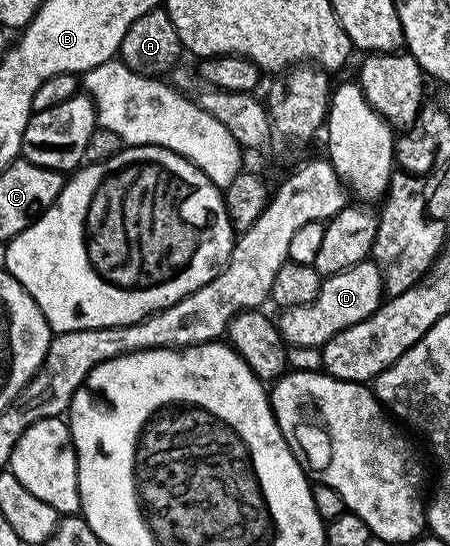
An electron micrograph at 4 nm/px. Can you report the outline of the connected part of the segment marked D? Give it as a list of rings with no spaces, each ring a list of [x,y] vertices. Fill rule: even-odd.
[[[369,259],[341,273],[324,277],[318,295],[309,305],[299,305],[283,310],[278,317],[278,328],[285,346],[320,349],[338,331],[362,323],[385,300],[384,274],[375,260]]]

